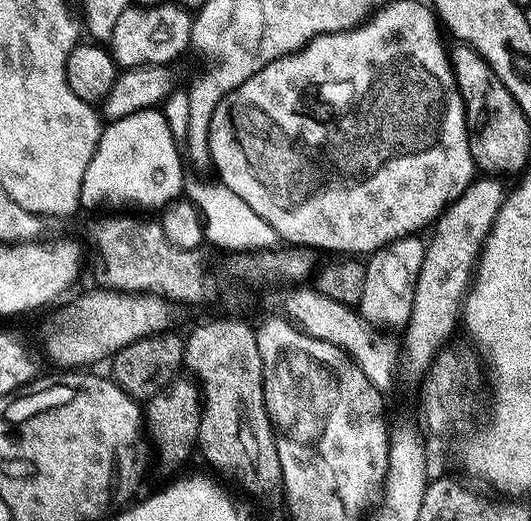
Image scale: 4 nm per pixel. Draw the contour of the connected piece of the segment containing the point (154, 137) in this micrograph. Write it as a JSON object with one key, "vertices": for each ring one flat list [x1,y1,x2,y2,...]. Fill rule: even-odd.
{"vertices":[[150,108,109,123,103,129,100,145,82,182,81,209,158,208,164,210,185,195,184,164,186,168,181,145,171,132,163,111]]}

